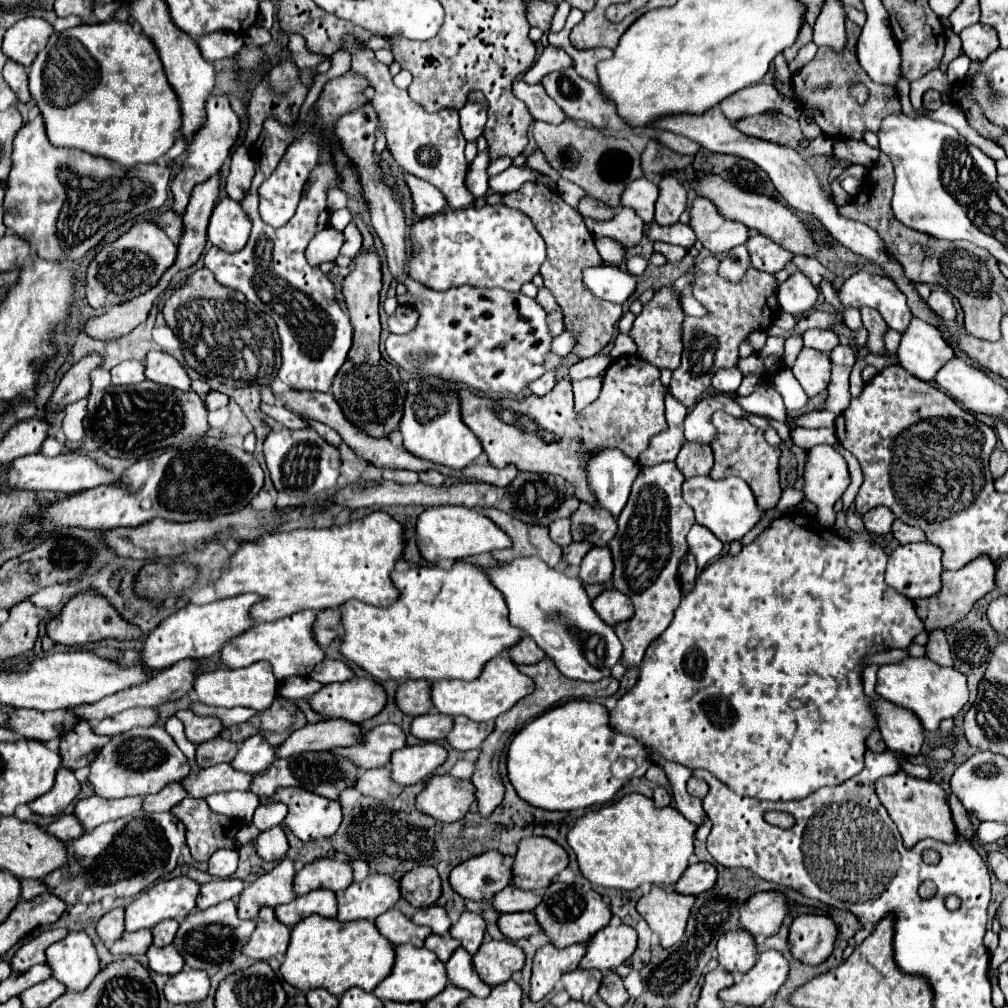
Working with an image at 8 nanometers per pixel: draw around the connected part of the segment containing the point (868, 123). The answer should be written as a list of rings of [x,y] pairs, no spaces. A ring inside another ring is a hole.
[[[847,20],[847,48],[841,54],[835,54],[831,48],[821,46],[815,54],[815,58],[805,64],[797,74],[793,74],[791,78],[791,86],[797,94],[797,98],[801,100],[801,104],[809,104],[813,110],[821,112],[821,116],[827,120],[827,126],[821,126],[823,134],[831,136],[831,138],[853,138],[855,134],[865,134],[867,130],[871,132],[879,132],[881,128],[881,120],[885,116],[891,116],[893,112],[901,112],[901,104],[899,104],[899,96],[897,90],[893,86],[883,86],[883,84],[873,84],[869,80],[869,76],[865,74],[865,70],[859,66],[857,60],[857,36],[861,34],[861,28],[857,24],[853,24],[851,20]],[[851,82],[863,82],[869,88],[869,100],[865,106],[855,104],[849,98],[849,84]]]

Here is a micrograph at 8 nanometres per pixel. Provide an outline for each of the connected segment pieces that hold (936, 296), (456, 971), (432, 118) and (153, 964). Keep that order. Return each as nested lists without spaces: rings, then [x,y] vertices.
[[[933,290],[929,300],[927,300],[927,306],[939,316],[943,318],[945,322],[947,320],[953,320],[955,318],[955,306],[953,306],[953,300],[947,292],[941,292],[941,290]]]
[[[457,948],[457,952],[453,952],[447,962],[447,974],[451,984],[469,990],[477,998],[485,998],[491,992],[491,988],[477,976],[471,962],[471,954],[465,952],[465,948]]]
[[[345,36],[343,50],[351,54],[351,70],[365,76],[375,88],[375,98],[371,100],[371,104],[379,120],[383,122],[387,146],[395,156],[395,160],[399,162],[399,166],[405,168],[405,172],[419,176],[425,182],[437,186],[445,194],[451,208],[467,208],[475,198],[465,186],[469,164],[463,154],[465,138],[461,136],[461,128],[459,128],[459,112],[453,108],[445,108],[435,114],[425,112],[423,106],[411,100],[407,90],[401,90],[393,84],[389,66],[381,64],[375,58],[373,50],[365,48],[365,44],[359,42],[355,36]]]
[[[173,944],[165,948],[151,946],[147,950],[147,958],[149,958],[149,968],[159,974],[173,976],[185,968],[185,960],[181,960],[181,954],[177,952],[177,948],[173,948]]]

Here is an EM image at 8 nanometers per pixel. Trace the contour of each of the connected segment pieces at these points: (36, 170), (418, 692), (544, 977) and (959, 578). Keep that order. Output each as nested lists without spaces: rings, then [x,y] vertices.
[[[41,116],[27,122],[15,136],[13,144],[13,168],[5,190],[5,226],[15,234],[25,238],[29,244],[35,242],[35,250],[45,260],[73,262],[81,258],[87,250],[101,242],[101,238],[135,216],[161,208],[167,200],[171,172],[163,164],[145,164],[137,168],[121,168],[113,160],[103,160],[101,156],[89,156],[77,148],[57,148],[49,144],[45,136],[45,124]]]
[[[407,680],[397,688],[397,706],[409,716],[431,712],[431,684],[427,680]]]
[[[545,944],[543,948],[539,948],[533,958],[529,998],[537,1002],[547,996],[565,972],[573,972],[579,968],[583,956],[585,944],[573,944],[569,948],[553,948],[553,944]]]
[[[979,556],[977,560],[971,560],[961,570],[943,572],[943,588],[941,588],[941,592],[937,596],[921,598],[921,600],[915,602],[917,614],[921,616],[921,620],[925,624],[925,630],[927,632],[945,630],[947,626],[953,626],[953,624],[957,624],[957,620],[965,618],[969,614],[969,610],[973,608],[973,604],[995,588],[993,578],[995,578],[995,564],[989,560],[989,556]]]

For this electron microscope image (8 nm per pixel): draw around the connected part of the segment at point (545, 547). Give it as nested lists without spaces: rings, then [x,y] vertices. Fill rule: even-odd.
[[[483,510],[485,516],[489,516],[499,528],[503,528],[509,538],[513,540],[513,546],[507,550],[493,550],[493,556],[499,562],[513,562],[515,558],[525,556],[537,556],[551,568],[557,568],[557,564],[563,562],[563,550],[559,544],[555,544],[549,536],[547,526],[535,526],[525,524],[501,510]]]

